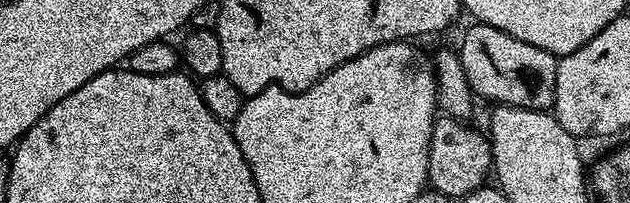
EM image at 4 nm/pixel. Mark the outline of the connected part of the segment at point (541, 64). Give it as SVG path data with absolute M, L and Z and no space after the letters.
M473 23L470 26L470 29L461 37L459 56L463 63L463 71L467 75L467 83L474 94L478 98L486 97L497 105L510 105L540 113L552 110L558 58L539 47L531 47L531 43L523 43L523 39L515 39L507 35L507 31L499 31L495 27L480 23Z

